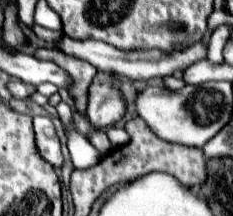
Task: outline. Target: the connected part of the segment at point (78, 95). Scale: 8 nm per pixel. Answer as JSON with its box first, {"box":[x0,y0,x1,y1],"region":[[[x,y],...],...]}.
{"box":[34,47,98,114],"region":[[[52,47],[36,49],[34,57],[54,61],[58,67],[62,67],[70,75],[72,87],[68,93],[74,99],[78,111],[84,114],[88,104],[88,87],[90,87],[90,81],[94,79],[94,73],[98,71],[90,63],[78,61],[76,57],[62,57],[62,53],[58,53],[58,49],[52,49]]]}

